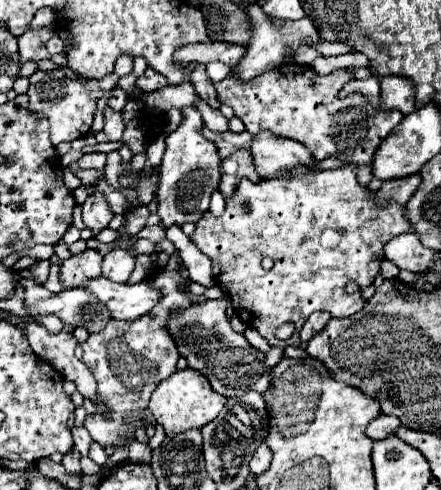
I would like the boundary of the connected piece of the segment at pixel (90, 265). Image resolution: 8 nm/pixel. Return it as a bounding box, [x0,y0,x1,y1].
[61,249,103,289]

